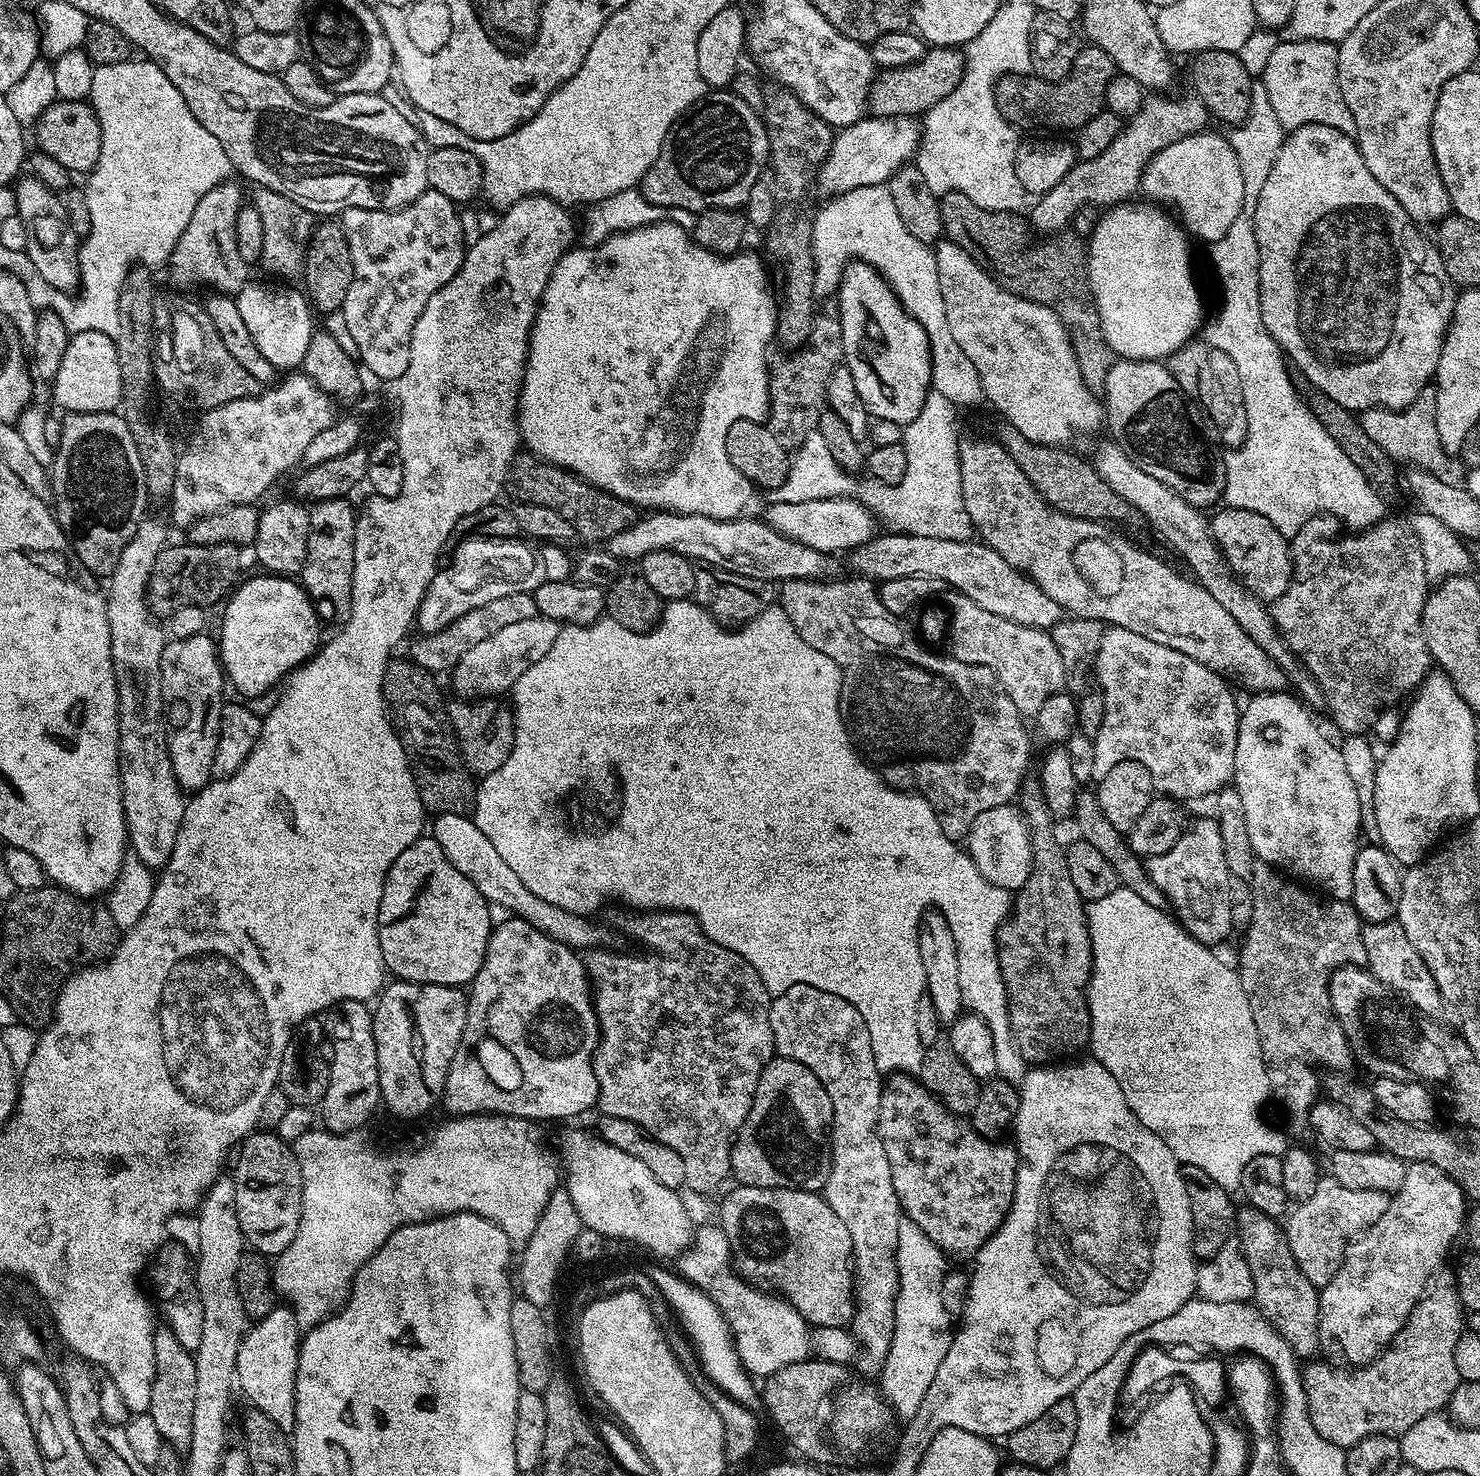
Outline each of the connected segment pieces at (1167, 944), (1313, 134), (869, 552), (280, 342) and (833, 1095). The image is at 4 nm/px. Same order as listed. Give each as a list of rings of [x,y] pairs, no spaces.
[[[1123,886],[1106,894],[1106,898],[1091,901],[1088,908],[1088,929],[1092,935],[1092,983],[1088,986],[1088,1013],[1092,1019],[1091,1055],[1111,1070],[1118,1086],[1122,1086],[1122,1094],[1132,1107],[1132,1113],[1149,1130],[1164,1139],[1181,1165],[1189,1164],[1198,1166],[1198,1170],[1206,1170],[1206,1174],[1210,1174],[1210,1178],[1214,1178],[1218,1186],[1225,1188],[1229,1194],[1235,1193],[1235,1188],[1237,1191],[1243,1185],[1244,1171],[1250,1158],[1258,1158],[1258,1154],[1281,1157],[1286,1151],[1283,1134],[1278,1129],[1271,1128],[1260,1117],[1264,1103],[1270,1100],[1270,1078],[1262,1058],[1258,1026],[1254,1022],[1246,990],[1242,990],[1239,971],[1233,965],[1231,968],[1226,961],[1219,960],[1209,945],[1198,942],[1189,932],[1185,932],[1164,908],[1155,908],[1150,906],[1150,902],[1142,902],[1142,898],[1134,894],[1134,890]]]
[[[1308,124],[1305,128],[1295,129],[1285,139],[1273,169],[1254,202],[1256,208],[1254,207],[1252,227],[1256,230],[1256,241],[1260,247],[1262,322],[1266,322],[1266,330],[1280,345],[1281,352],[1296,370],[1305,374],[1313,389],[1317,388],[1322,395],[1329,396],[1331,403],[1346,408],[1353,414],[1365,412],[1368,408],[1397,409],[1410,406],[1414,398],[1418,398],[1420,391],[1433,383],[1442,346],[1450,331],[1452,311],[1456,306],[1458,288],[1452,283],[1439,248],[1429,237],[1427,240],[1420,233],[1423,231],[1416,221],[1408,217],[1398,198],[1394,198],[1394,194],[1390,194],[1390,190],[1386,190],[1386,186],[1382,186],[1378,178],[1374,178],[1374,174],[1370,174],[1370,166],[1366,166],[1355,139],[1349,133],[1339,132],[1328,124]]]
[[[893,531],[892,536],[877,534],[872,539],[861,544],[855,549],[856,568],[861,577],[873,582],[883,582],[896,578],[910,578],[911,576],[927,578],[929,581],[941,580],[944,584],[949,584],[959,595],[970,598],[978,602],[990,614],[998,614],[1002,618],[1010,618],[1019,624],[1025,624],[1031,628],[1043,628],[1051,630],[1061,623],[1062,610],[1054,598],[1050,598],[1041,590],[1036,583],[1024,573],[1019,572],[1002,554],[998,554],[990,545],[977,542],[975,539],[947,540],[946,538],[926,538],[925,536],[915,536],[909,532]]]
[[[254,280],[245,284],[243,290],[236,294],[235,302],[262,357],[277,370],[294,370],[303,365],[314,331],[314,314],[301,289],[260,284]]]
[[[790,986],[769,1003],[770,1030],[780,1056],[802,1062],[826,1086],[833,1109],[852,1108],[859,1102],[859,1064],[875,1065],[870,1046],[870,1030],[862,1022],[862,1014],[850,1002],[820,990],[818,986]]]

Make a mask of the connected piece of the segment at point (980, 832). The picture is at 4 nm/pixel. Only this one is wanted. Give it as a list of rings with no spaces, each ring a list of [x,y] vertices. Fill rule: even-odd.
[[[1015,803],[994,806],[994,810],[982,810],[982,814],[974,818],[972,827],[968,829],[967,840],[968,855],[991,884],[1019,890],[1027,882],[1032,872],[1032,834],[1023,811]]]

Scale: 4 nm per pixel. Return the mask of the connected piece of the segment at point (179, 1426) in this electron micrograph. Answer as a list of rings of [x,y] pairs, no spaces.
[[[166,1326],[155,1329],[154,1362],[156,1373],[150,1386],[150,1406],[147,1419],[152,1419],[156,1432],[163,1443],[172,1445],[177,1450],[187,1450],[194,1434],[195,1418],[195,1359],[193,1353],[174,1338]]]

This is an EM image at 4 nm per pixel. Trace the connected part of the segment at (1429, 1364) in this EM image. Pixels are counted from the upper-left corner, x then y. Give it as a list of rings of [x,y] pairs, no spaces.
[[[1455,1287],[1435,1288],[1416,1305],[1400,1333],[1371,1364],[1353,1368],[1312,1364],[1303,1369],[1308,1413],[1326,1442],[1347,1450],[1371,1436],[1398,1438],[1414,1422],[1447,1409],[1449,1398],[1462,1383],[1454,1366],[1454,1346],[1462,1335],[1462,1305]]]

